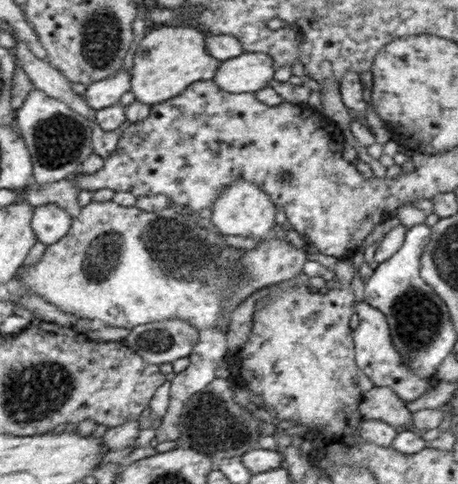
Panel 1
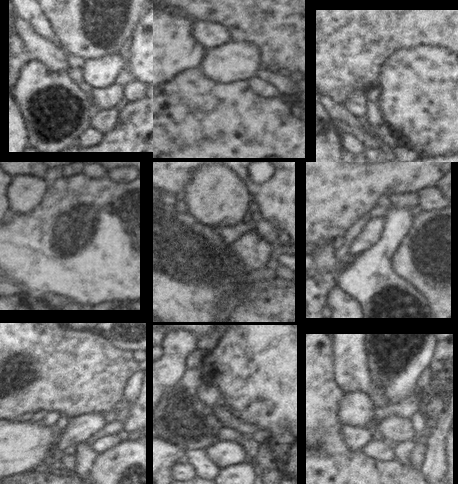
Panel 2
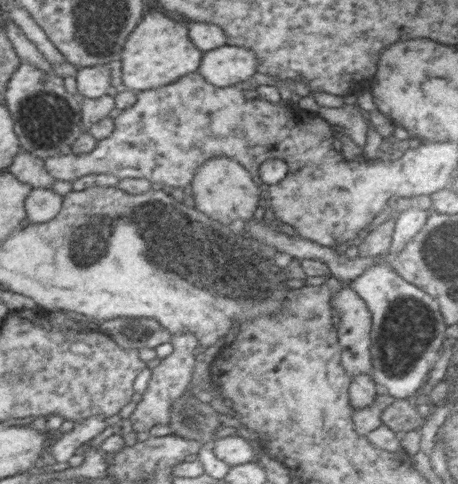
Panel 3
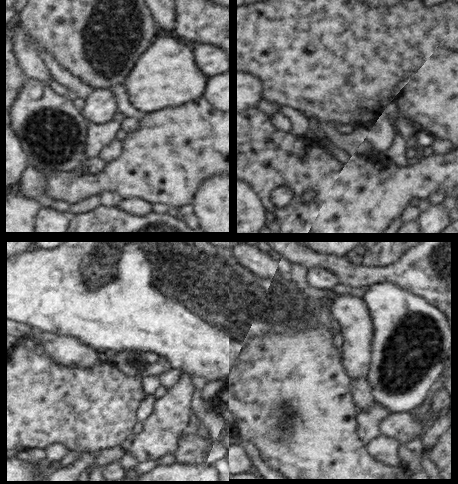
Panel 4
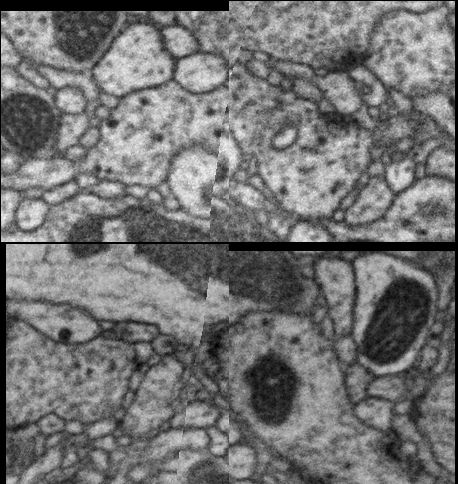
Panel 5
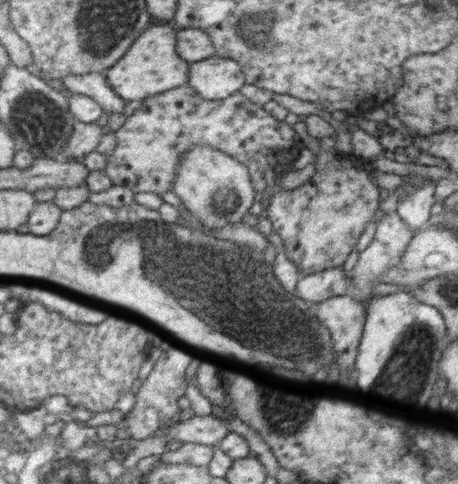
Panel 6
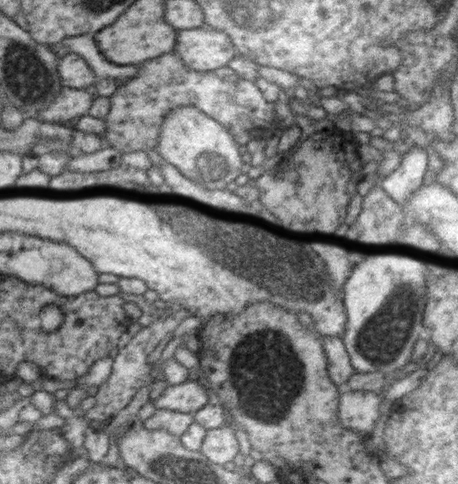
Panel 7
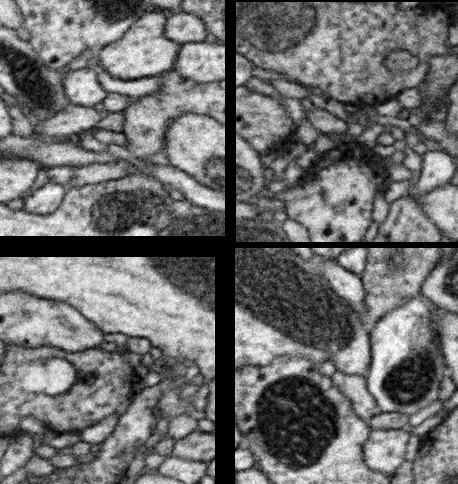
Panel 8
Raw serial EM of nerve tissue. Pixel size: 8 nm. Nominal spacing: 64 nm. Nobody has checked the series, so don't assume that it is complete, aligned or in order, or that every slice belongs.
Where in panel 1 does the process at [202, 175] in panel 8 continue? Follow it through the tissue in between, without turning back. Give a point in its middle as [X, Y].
[243, 209]

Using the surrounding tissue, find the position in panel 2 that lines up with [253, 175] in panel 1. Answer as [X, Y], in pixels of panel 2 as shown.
[230, 166]

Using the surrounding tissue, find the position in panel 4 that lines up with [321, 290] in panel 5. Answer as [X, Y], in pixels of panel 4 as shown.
[337, 323]

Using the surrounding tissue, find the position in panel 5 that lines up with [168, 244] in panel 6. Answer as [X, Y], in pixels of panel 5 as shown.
[158, 228]

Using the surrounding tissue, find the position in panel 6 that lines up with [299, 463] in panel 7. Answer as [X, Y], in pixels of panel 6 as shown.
[329, 478]

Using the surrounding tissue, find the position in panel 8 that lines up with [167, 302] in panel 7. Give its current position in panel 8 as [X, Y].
[171, 359]

